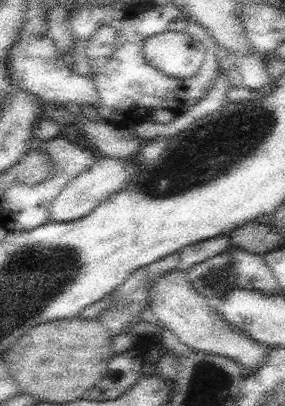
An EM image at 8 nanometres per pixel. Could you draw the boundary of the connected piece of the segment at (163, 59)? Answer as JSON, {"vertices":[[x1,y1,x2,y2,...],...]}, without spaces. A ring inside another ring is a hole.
{"vertices":[[169,30,144,42,144,59,168,77,189,79,204,69,205,46,188,33]]}

